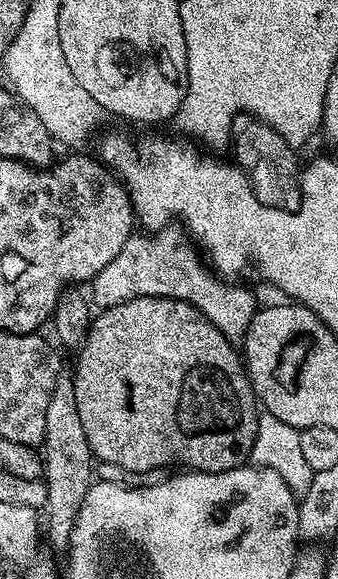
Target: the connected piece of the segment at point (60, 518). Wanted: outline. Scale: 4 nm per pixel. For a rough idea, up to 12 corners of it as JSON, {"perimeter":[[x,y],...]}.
{"perimeter":[[75,379],[45,412],[45,542],[66,551],[93,481]]}

